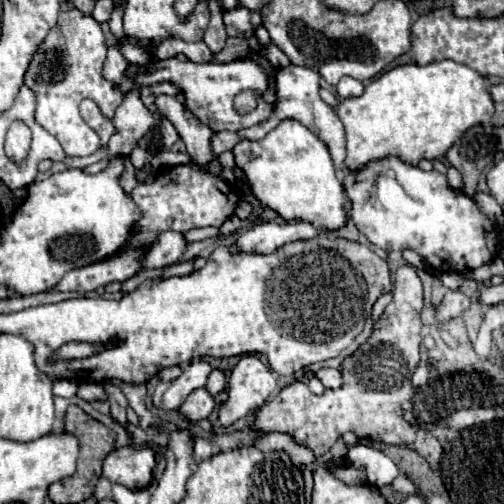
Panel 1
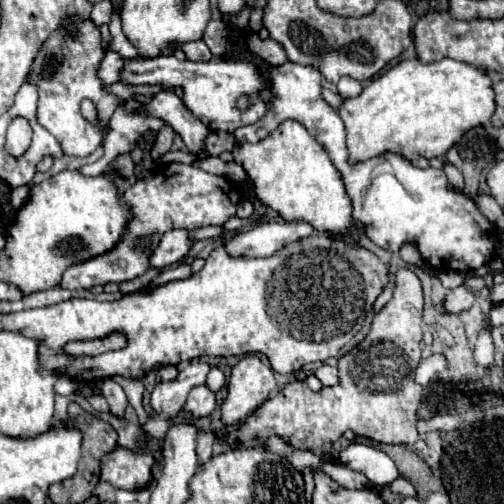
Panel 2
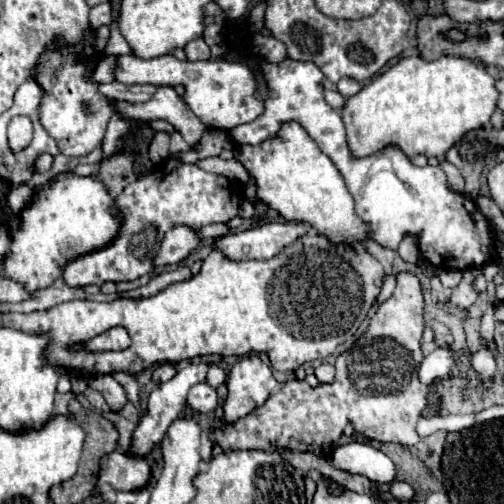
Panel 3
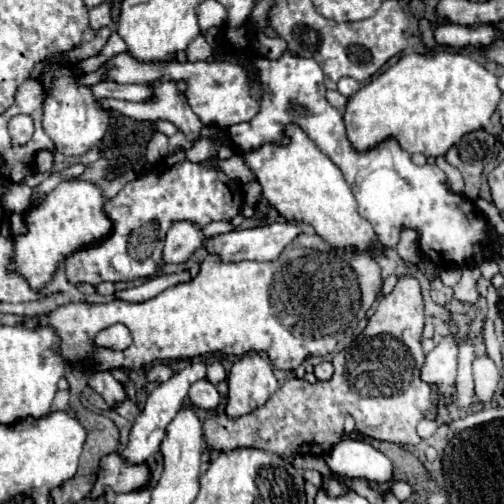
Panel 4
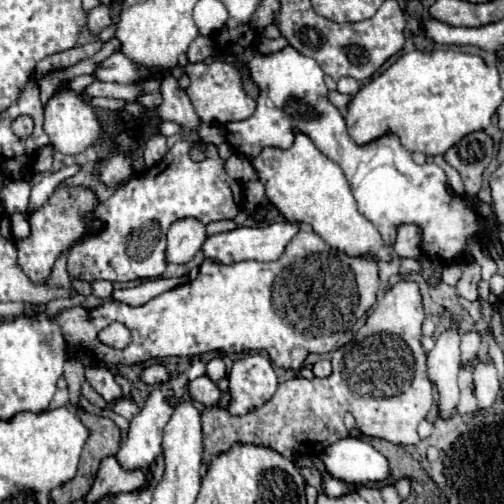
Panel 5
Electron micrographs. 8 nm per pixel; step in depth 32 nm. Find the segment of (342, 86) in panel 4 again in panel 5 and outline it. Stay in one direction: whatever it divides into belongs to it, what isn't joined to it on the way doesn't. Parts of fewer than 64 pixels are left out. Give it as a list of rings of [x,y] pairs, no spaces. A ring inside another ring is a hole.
[[[340,78],[338,80],[338,92],[354,96],[358,90],[360,90],[360,84],[354,78]]]

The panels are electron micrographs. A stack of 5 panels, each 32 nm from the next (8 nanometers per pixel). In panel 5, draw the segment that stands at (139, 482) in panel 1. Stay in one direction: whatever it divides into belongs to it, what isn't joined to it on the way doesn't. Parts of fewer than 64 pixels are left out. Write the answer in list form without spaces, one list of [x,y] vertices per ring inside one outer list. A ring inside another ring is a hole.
[[[108,456],[102,460],[94,486],[84,500],[96,502],[96,500],[104,498],[108,492],[110,494],[134,492],[134,490],[140,490],[144,484],[146,484],[146,470],[142,470],[142,468],[126,470],[120,466],[116,456]]]

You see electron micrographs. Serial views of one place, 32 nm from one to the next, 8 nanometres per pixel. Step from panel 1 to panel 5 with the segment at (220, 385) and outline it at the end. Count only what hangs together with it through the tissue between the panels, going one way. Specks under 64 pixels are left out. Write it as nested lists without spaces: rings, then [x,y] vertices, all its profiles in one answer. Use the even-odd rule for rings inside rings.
[[[214,358],[208,362],[208,378],[212,382],[218,382],[226,376],[226,368],[224,368],[224,362],[220,358]]]

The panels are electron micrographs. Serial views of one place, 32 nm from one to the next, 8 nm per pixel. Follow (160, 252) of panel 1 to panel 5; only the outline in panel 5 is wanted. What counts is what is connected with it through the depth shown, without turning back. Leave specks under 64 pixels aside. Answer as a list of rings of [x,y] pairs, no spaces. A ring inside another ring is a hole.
[[[184,218],[172,224],[166,242],[166,260],[172,264],[186,264],[202,248],[206,240],[206,228],[194,218]]]

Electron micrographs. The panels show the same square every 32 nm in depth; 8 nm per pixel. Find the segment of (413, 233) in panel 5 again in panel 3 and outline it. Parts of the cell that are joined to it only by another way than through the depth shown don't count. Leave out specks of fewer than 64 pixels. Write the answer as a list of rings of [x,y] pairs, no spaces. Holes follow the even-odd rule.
[[[406,236],[404,242],[400,244],[398,248],[398,254],[404,262],[412,262],[412,264],[420,264],[422,262],[422,256],[420,256],[420,250],[418,250],[418,244],[416,244],[416,238],[412,236]]]

